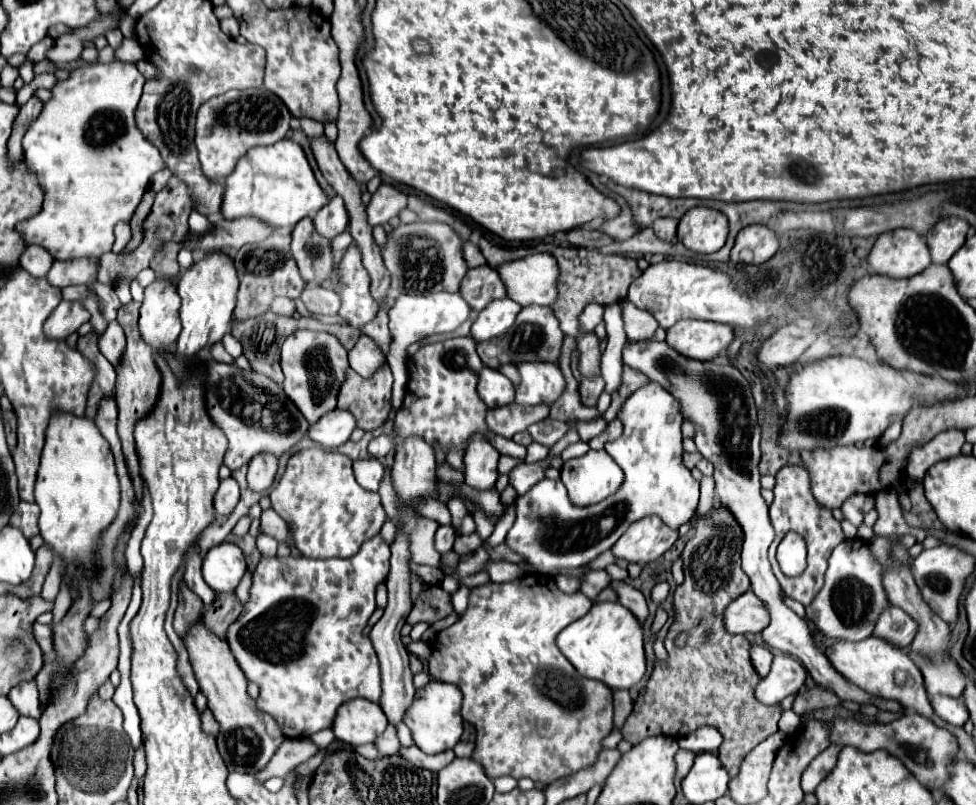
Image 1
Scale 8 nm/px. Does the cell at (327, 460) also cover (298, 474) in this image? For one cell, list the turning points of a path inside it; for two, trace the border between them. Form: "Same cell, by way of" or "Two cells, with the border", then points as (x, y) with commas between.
Same cell, by way of (309, 473)

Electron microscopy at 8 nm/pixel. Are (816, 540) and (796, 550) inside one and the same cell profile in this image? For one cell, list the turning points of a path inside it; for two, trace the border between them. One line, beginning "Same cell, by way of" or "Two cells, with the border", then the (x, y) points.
Two cells, with the border (807, 567), (807, 543), (805, 543), (805, 539), (803, 539), (803, 537), (800, 536), (800, 534), (791, 531)

